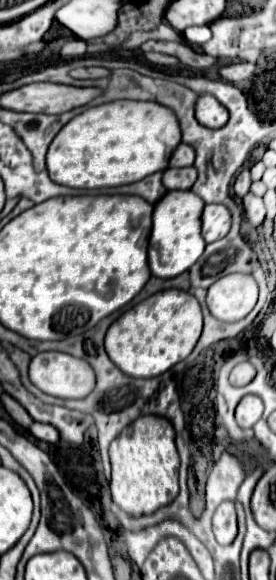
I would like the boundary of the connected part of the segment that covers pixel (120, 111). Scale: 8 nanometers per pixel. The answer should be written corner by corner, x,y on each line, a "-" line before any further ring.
108,102
72,118
52,140
46,156
50,180
80,190
116,188
166,170
168,158
180,144
180,126
172,110
156,102

